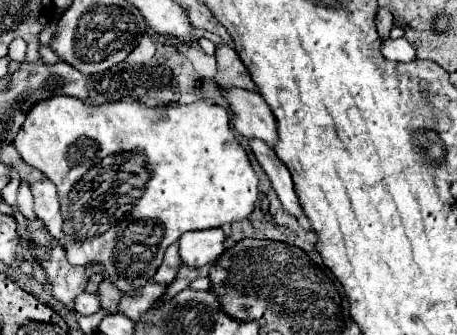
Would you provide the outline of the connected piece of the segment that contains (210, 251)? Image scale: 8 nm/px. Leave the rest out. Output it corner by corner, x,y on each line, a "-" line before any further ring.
221,228
185,232
179,240
179,252
185,266
201,268
205,264
215,262
225,252
227,236

